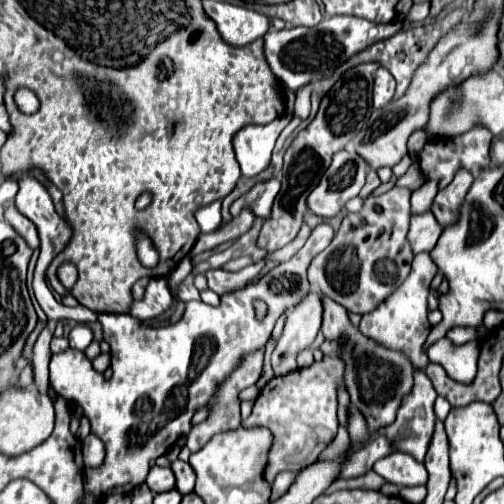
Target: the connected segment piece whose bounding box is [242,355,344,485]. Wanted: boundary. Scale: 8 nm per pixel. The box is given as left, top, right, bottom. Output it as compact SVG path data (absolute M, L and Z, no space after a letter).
M324 357L310 367L296 369L282 377L274 377L254 401L252 415L242 421L242 427L266 427L272 431L272 445L266 465L266 481L274 483L282 471L300 471L314 463L314 459L334 441L338 429L336 417L336 387L342 385L344 363L340 357Z

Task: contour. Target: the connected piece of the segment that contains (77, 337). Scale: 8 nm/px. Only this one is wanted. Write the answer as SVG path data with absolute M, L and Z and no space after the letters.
M78 323L78 325L70 331L68 339L70 339L70 347L74 347L74 349L78 349L78 351L84 351L84 349L92 343L92 331L90 331L90 327L88 327L86 323Z

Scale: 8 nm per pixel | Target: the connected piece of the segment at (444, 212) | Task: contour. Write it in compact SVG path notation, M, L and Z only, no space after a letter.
M460 169L454 175L452 183L446 185L446 189L440 189L438 195L434 197L430 211L434 213L434 217L438 219L438 223L442 227L446 227L458 219L458 209L464 203L464 197L466 197L472 181L474 181L472 173L466 169Z

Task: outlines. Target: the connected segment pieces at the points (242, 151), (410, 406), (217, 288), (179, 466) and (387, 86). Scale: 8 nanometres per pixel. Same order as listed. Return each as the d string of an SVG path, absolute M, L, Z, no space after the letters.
M246 125L234 137L234 151L242 167L242 175L254 177L270 165L270 155L280 131L262 125Z
M418 371L414 375L414 389L408 397L404 397L404 403L398 409L398 417L390 427L384 427L380 431L380 435L386 435L398 451L404 451L408 455L414 455L416 459L420 459L420 463L424 461L424 455L428 451L432 433L434 433L434 423L436 423L436 415L434 415L434 401L436 401L436 391L430 383L430 379L426 377L424 371Z
M258 261L258 263L250 265L250 267L244 267L244 269L238 271L238 273L212 269L212 271L206 273L206 277L208 277L208 287L222 297L222 295L226 295L226 293L232 293L232 291L238 291L238 289L246 287L252 279L256 279L256 277L260 275L262 267L264 267L264 261Z
M176 459L172 463L172 471L174 471L174 477L176 477L176 489L184 495L184 493L190 493L194 489L194 481L196 481L196 475L192 471L192 467L180 459Z
M378 69L376 77L374 77L374 107L384 107L392 97L394 97L394 87L396 81L390 75L388 69Z

